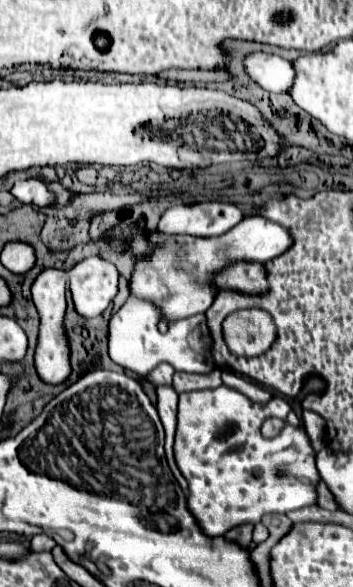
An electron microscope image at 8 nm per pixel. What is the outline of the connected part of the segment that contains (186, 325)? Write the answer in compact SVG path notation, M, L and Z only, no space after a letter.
M128 299L112 315L112 319L108 323L110 359L114 363L118 363L120 367L132 371L138 377L150 373L156 365L162 362L169 363L176 371L186 371L186 373L210 373L214 369L214 363L210 363L210 359L206 359L208 335L206 335L204 314L172 321L169 323L167 333L164 334L158 331L156 323L158 323L158 309L152 303L146 303L140 299Z

